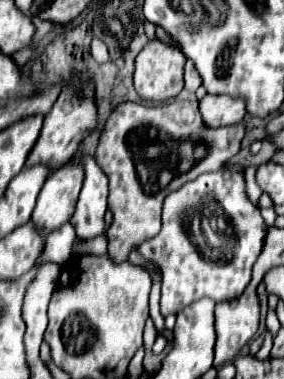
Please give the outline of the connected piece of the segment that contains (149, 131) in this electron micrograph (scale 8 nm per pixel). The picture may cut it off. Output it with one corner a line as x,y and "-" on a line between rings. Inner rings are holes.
173,100
155,108
133,102
117,106
97,146
99,168
109,178
109,208
113,212
113,224
107,230
109,258
127,262
133,246
157,236
163,198
199,174
221,170
239,152
243,138
243,121
221,128
201,124
197,100

